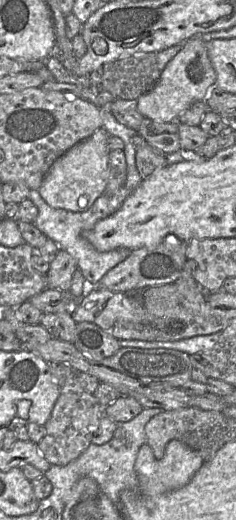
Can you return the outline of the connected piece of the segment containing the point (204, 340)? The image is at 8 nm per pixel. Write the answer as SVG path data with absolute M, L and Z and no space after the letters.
M220 333L200 335L177 341L145 341L145 340L118 340L120 348L128 347L140 349L174 349L188 355L194 355L212 349L219 339Z

